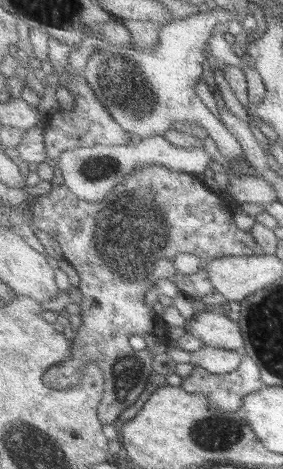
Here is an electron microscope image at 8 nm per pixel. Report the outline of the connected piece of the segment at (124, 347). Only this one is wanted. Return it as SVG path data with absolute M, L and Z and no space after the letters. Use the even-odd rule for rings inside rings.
M147 164L137 166L126 178L111 190L107 199L95 203L83 201L71 191L64 182L62 174L57 173L57 179L52 184L51 193L47 196L36 196L29 205L21 205L24 212L31 218L33 224L53 240L57 240L64 250L67 259L80 273L80 291L82 292L81 317L82 324L76 332L73 341L72 357L63 364L54 365L48 369L45 383L51 389L67 389L75 387L80 382L82 369L91 362L99 362L105 370L107 385L104 400L100 405L100 418L105 425L113 425L119 417L133 407L139 397L147 391L149 377L155 375L155 356L151 351L159 345L168 345L168 324L164 316L157 314L153 304L149 304L149 290L157 286L161 279L175 283L181 292L192 298L200 299L217 293L212 283L209 270L200 270L194 275L183 275L175 267L175 259L181 253L189 253L211 263L221 257L265 255L265 249L257 243L249 230L241 231L237 227L235 215L231 213L228 203L201 180L198 175L177 171L163 164ZM131 337L143 337L148 347L143 351L135 351L131 346Z

